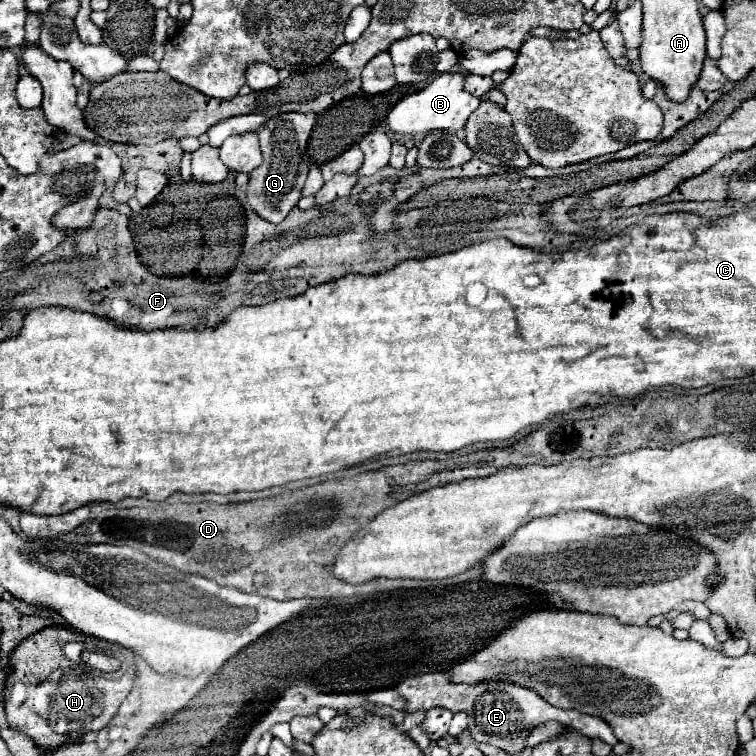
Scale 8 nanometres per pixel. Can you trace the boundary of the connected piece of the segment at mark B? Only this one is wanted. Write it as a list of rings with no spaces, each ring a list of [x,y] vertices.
[[[446,72],[436,76],[420,92],[404,96],[388,114],[388,126],[400,134],[428,134],[432,130],[462,130],[468,116],[478,108],[480,98],[464,90],[466,76],[462,72]]]

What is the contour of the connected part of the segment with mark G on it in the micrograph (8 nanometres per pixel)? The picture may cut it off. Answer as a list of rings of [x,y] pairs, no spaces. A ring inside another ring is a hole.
[[[286,112],[270,118],[264,126],[258,128],[264,162],[250,174],[250,184],[246,194],[256,214],[268,222],[274,222],[274,224],[282,222],[302,196],[300,192],[306,182],[306,174],[310,166],[306,158],[306,142],[310,138],[314,122],[316,122],[314,112],[306,112],[306,114]]]

